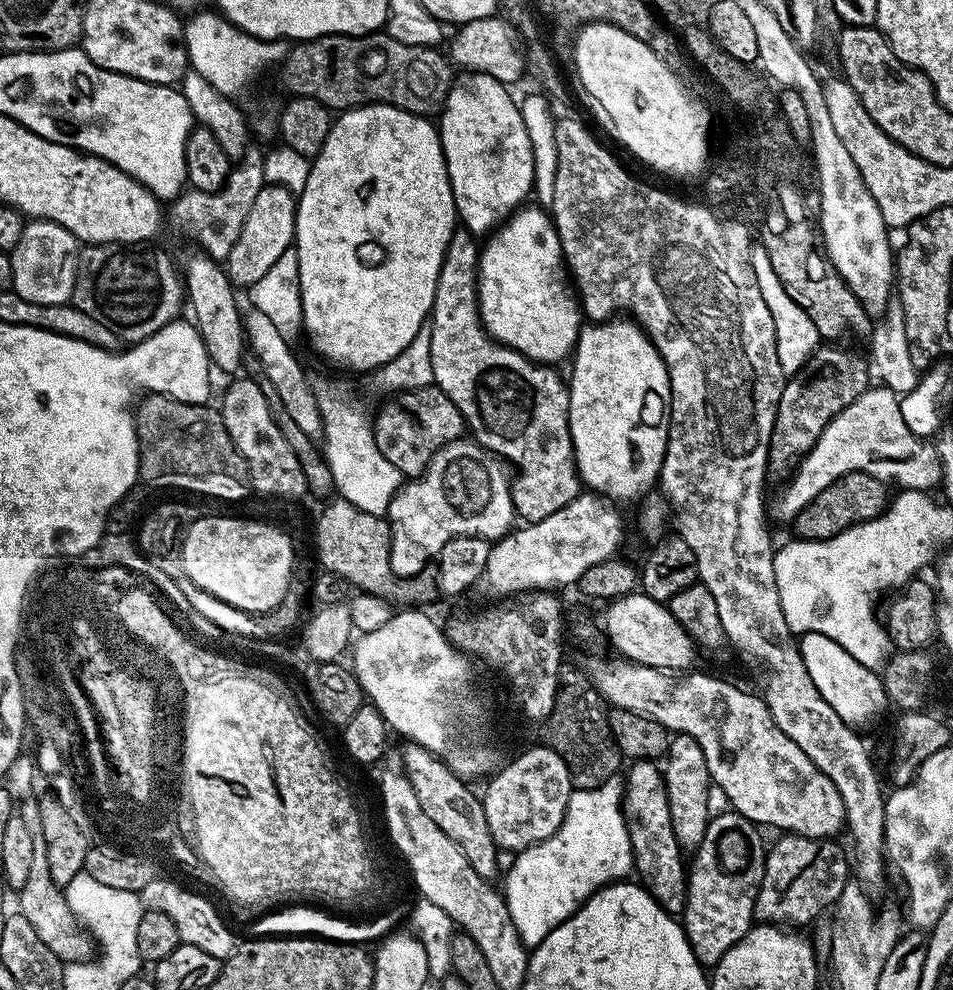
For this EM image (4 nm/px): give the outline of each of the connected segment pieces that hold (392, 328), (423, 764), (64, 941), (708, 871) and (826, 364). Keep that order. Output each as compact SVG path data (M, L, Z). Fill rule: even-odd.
M365 104L362 108L341 111L333 119L328 137L324 140L319 154L311 161L311 166L306 186L298 194L294 241L298 254L298 278L302 290L306 340L308 336L313 350L318 355L325 356L330 363L337 364L340 368L353 368L356 372L371 373L401 354L418 333L419 327L429 319L434 302L434 290L438 286L438 270L442 270L446 246L458 227L456 203L450 186L440 133L437 125L429 117L415 116L389 104Z
M408 742L403 745L404 764L402 771L414 786L414 794L418 794L418 806L426 810L426 818L442 830L466 854L466 862L474 866L474 870L484 880L495 881L498 876L496 867L497 846L490 834L490 826L486 826L486 814L481 797L471 792L469 785L456 776L442 763L438 756L430 754L422 746Z
M34 836L34 859L32 860L30 874L26 878L26 886L18 889L20 896L19 915L34 926L34 934L50 946L50 950L62 962L83 962L91 960L94 956L94 941L82 927L79 920L70 910L66 902L61 885L50 878L50 866L46 862L46 842L43 836Z
M725 810L721 816L713 815L709 819L706 826L706 834L702 838L700 847L695 849L693 860L690 860L690 867L687 869L688 874L688 897L686 898L686 906L682 913L682 923L684 925L684 933L686 938L690 942L690 950L694 950L694 958L702 966L714 966L721 960L726 954L726 950L733 948L745 934L747 934L752 927L754 927L754 906L756 905L756 899L758 898L758 890L760 889L760 883L764 877L764 857L766 855L766 843L760 837L761 829L754 823L750 822L742 814L731 810Z
M821 346L801 368L784 381L782 398L774 418L774 430L768 447L768 467L773 473L791 473L800 460L816 444L826 426L850 402L868 391L870 364L856 352L840 346Z

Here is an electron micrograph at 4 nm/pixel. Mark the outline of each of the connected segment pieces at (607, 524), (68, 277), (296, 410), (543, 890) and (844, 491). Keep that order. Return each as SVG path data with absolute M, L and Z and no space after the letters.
M584 490L574 502L566 502L562 510L554 510L554 514L546 514L546 518L538 522L520 526L524 528L517 527L491 545L482 585L492 596L560 590L556 588L575 585L590 566L611 560L619 553L616 551L624 540L624 520L616 508L619 507L613 501Z
M29 219L22 230L22 238L12 247L14 282L11 291L17 292L26 302L39 304L66 304L76 289L78 273L82 267L82 248L76 236L49 220Z
M249 309L244 316L245 337L249 346L260 362L259 369L270 378L270 382L278 389L278 395L286 405L286 410L294 418L295 424L310 437L319 441L324 435L324 423L320 413L320 401L316 390L312 390L312 384L304 373L304 368L299 360L292 354L293 347L285 342L282 334L272 325L271 319L256 309Z
M613 778L602 782L602 786L597 788L573 790L559 830L550 834L550 838L516 853L514 866L510 866L510 870L503 877L504 905L507 906L510 918L514 922L514 930L518 930L518 938L522 938L522 942L529 949L538 947L542 938L550 934L550 930L566 922L566 918L573 916L599 888L623 881L627 877L624 875L633 871L630 834L624 821L623 803L626 788L618 781L619 779Z
M851 472L842 478L838 478L814 502L810 502L798 513L794 521L794 527L801 541L806 540L829 540L838 533L844 532L853 524L861 524L867 520L873 520L881 516L884 509L890 503L889 485L883 480L874 478L865 472Z

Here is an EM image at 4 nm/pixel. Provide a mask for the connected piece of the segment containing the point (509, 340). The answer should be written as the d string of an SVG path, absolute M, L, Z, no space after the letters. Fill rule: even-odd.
M521 206L487 237L488 245L483 245L480 254L480 273L476 279L476 289L480 292L480 320L484 323L484 329L488 335L492 336L499 344L504 344L508 348L518 350L526 358L536 361L538 364L547 364L549 366L559 365L559 360L567 361L573 355L576 347L576 340L580 336L582 327L582 311L578 299L577 291L573 281L566 275L566 265L564 262L564 251L560 249L560 239L556 233L556 225L552 223L551 215L543 207L528 208Z

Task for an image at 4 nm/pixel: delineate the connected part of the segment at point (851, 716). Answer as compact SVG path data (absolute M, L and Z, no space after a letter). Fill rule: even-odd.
M817 632L803 633L799 637L798 647L811 681L842 722L860 730L863 729L862 726L874 723L886 708L889 708L890 701L883 677L875 669L858 662L828 635Z

